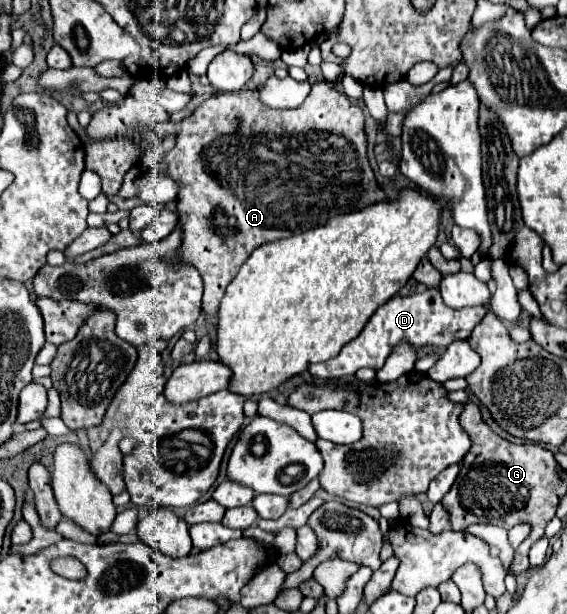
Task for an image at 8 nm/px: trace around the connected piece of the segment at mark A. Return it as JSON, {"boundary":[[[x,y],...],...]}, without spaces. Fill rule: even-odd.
{"boundary":[[[320,79],[320,81],[312,83],[312,91],[306,97],[304,105],[300,105],[298,109],[288,109],[288,111],[278,111],[278,109],[274,111],[274,109],[264,107],[260,103],[260,99],[258,99],[258,95],[256,95],[254,89],[242,89],[242,91],[236,91],[236,93],[216,93],[210,99],[206,99],[190,119],[184,119],[180,123],[174,123],[174,121],[158,123],[152,131],[148,131],[146,127],[140,127],[140,133],[136,137],[108,137],[108,139],[96,139],[96,141],[92,141],[90,145],[86,145],[86,157],[84,157],[86,169],[92,169],[94,173],[98,173],[100,179],[102,179],[102,193],[108,195],[108,197],[114,197],[118,193],[118,189],[122,185],[122,177],[128,173],[128,169],[134,167],[136,163],[140,163],[148,151],[152,151],[154,147],[162,145],[162,141],[168,135],[174,135],[176,143],[164,155],[164,159],[162,159],[162,171],[164,171],[164,175],[168,175],[170,179],[174,179],[180,185],[176,215],[178,215],[178,225],[180,225],[180,231],[182,231],[182,245],[172,255],[172,263],[174,265],[192,265],[192,267],[196,267],[200,271],[200,275],[204,279],[204,303],[202,303],[202,311],[206,313],[206,321],[210,325],[216,325],[218,323],[218,305],[220,305],[220,301],[224,297],[226,287],[230,285],[230,281],[240,271],[242,263],[248,259],[248,255],[258,245],[264,245],[264,243],[270,243],[270,241],[276,241],[276,239],[284,239],[284,237],[290,237],[294,233],[302,233],[306,229],[312,229],[316,225],[326,223],[334,215],[352,213],[356,209],[364,209],[370,203],[376,203],[376,201],[384,201],[386,199],[386,195],[378,187],[376,179],[372,179],[374,173],[372,173],[372,169],[368,165],[368,159],[366,159],[366,133],[364,133],[362,107],[358,103],[350,101],[350,97],[338,89],[338,83],[336,81]]]}

